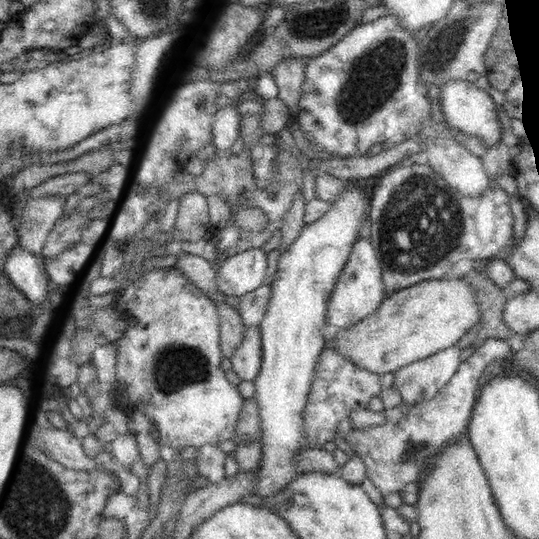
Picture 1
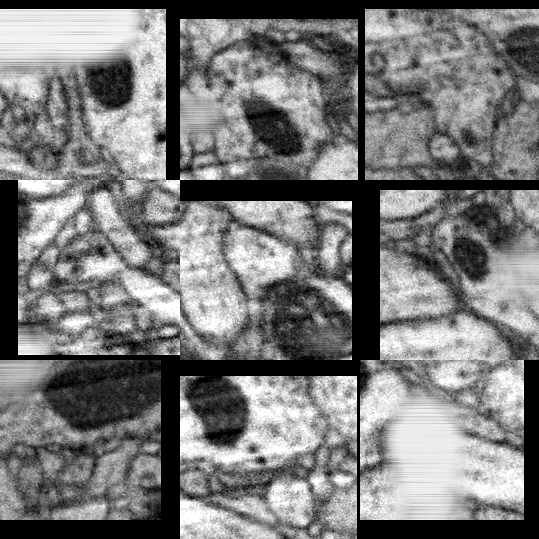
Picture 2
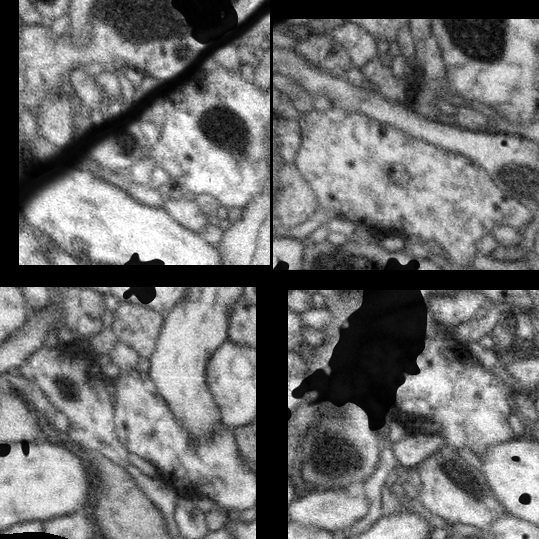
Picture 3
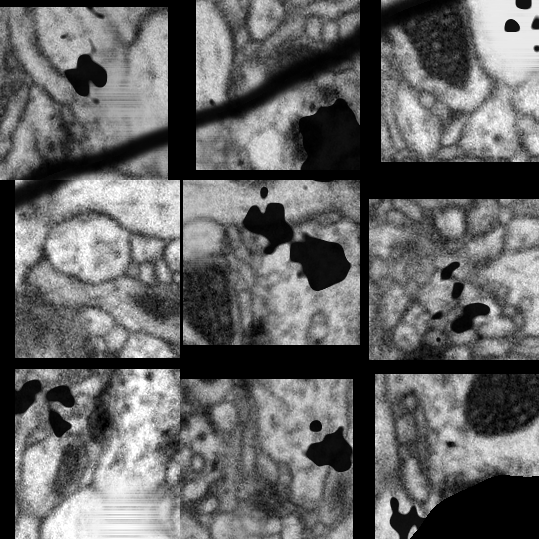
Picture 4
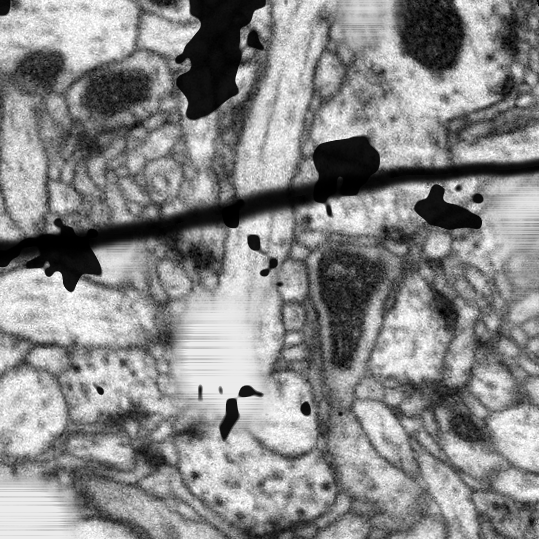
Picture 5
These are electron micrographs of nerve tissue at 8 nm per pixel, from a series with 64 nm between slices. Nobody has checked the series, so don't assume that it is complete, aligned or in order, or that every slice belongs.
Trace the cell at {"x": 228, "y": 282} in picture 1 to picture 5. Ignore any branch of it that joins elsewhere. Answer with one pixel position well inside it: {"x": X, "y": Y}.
{"x": 295, "y": 285}

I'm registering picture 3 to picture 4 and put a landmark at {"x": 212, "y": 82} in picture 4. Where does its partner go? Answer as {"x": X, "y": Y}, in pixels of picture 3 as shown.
{"x": 86, "y": 191}

